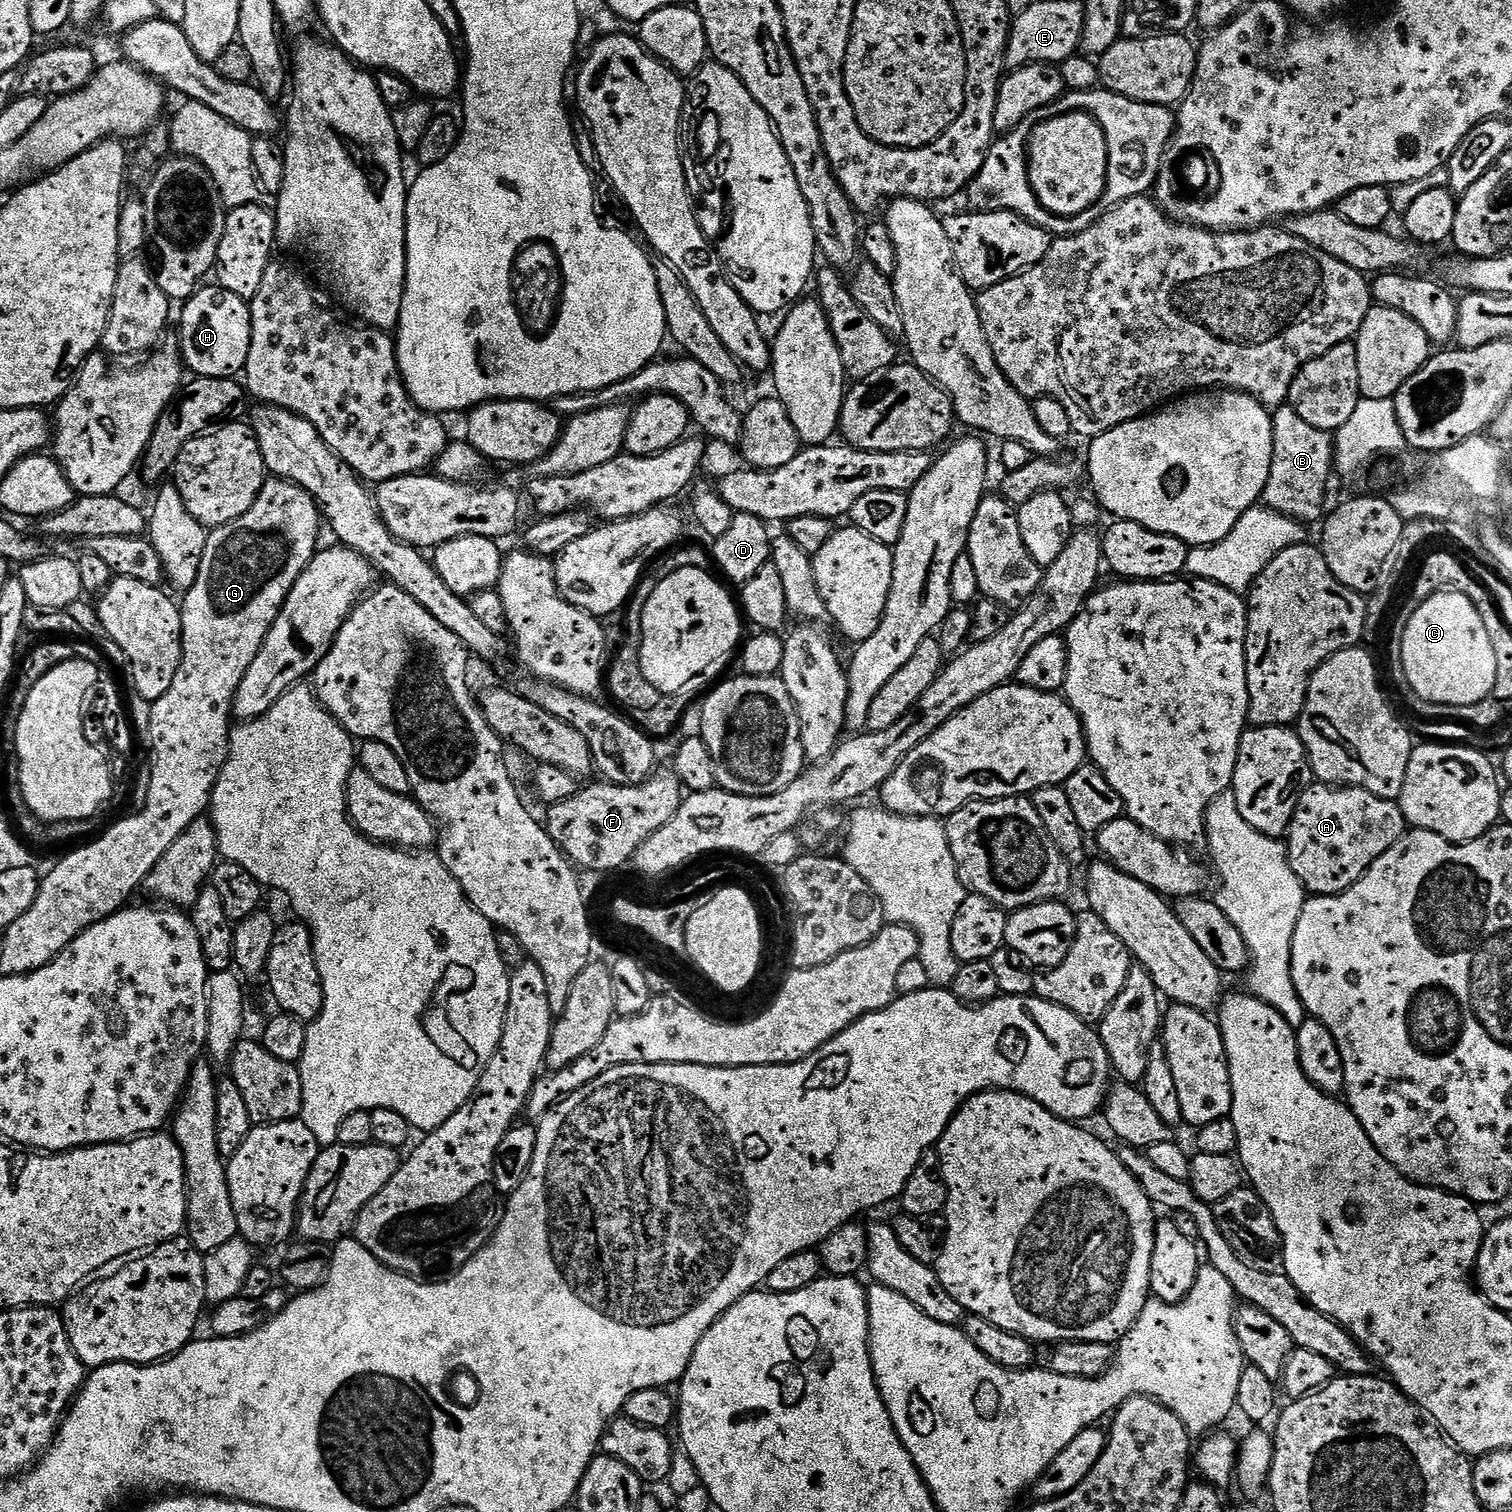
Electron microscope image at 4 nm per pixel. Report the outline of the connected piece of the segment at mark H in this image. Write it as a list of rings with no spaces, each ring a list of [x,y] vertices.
[[[219,286],[201,287],[189,300],[183,301],[180,312],[181,357],[196,376],[231,376],[243,373],[250,354],[252,309],[249,301],[230,294]]]

